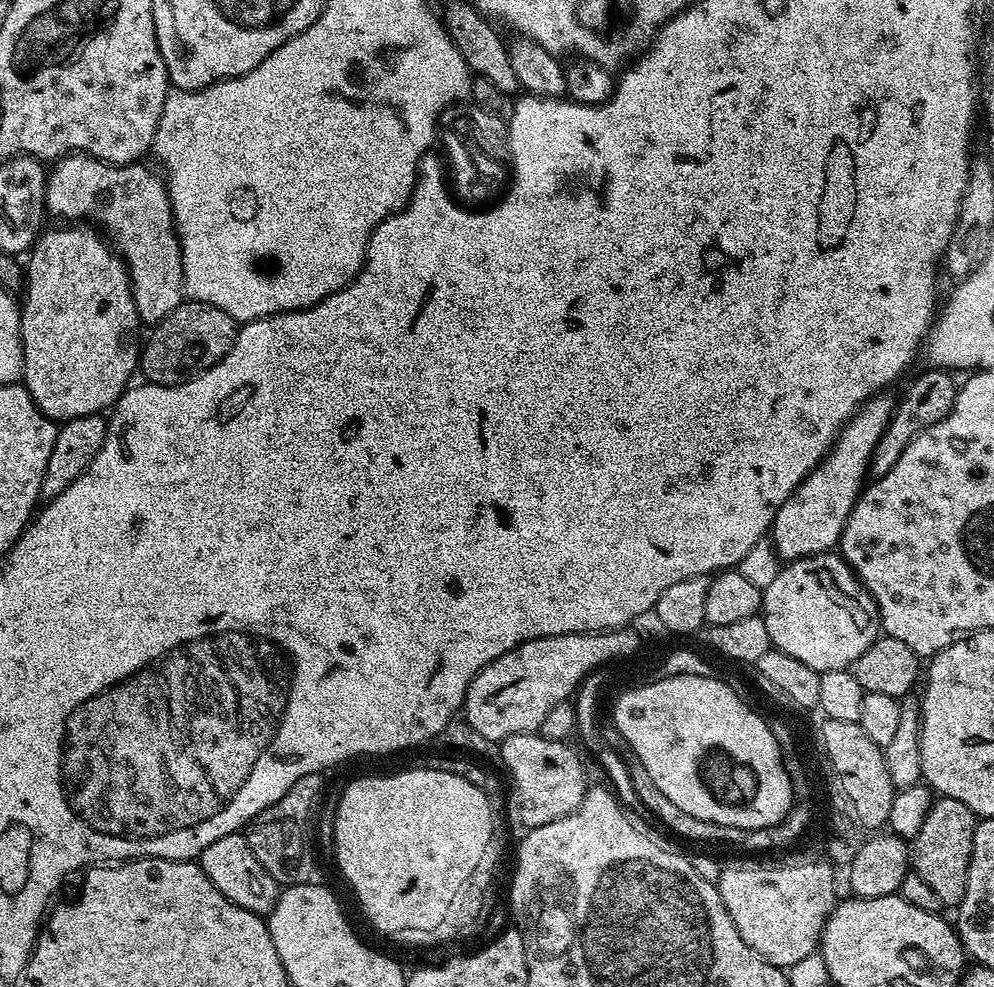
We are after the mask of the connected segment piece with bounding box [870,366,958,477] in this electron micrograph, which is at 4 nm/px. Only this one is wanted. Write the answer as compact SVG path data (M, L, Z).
M935 366L927 369L921 376L916 376L908 384L908 389L901 394L900 400L895 401L892 417L882 434L878 438L878 446L874 446L874 454L870 465L870 472L873 477L885 476L894 467L894 462L902 458L902 450L910 446L910 442L922 430L934 426L934 422L942 422L946 414L954 406L954 398L958 387L958 380L955 380L953 373L948 370L941 370Z

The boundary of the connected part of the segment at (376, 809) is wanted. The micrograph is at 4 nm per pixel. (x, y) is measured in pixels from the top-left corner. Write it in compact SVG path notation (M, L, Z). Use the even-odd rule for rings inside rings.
M429 766L408 768L405 772L394 773L393 776L364 776L361 780L350 781L345 786L340 801L336 804L336 860L340 863L340 872L348 879L348 884L352 887L352 892L356 895L356 900L360 903L365 918L378 931L393 934L403 929L430 930L431 927L438 925L445 915L445 909L449 906L453 893L460 889L461 883L473 873L474 866L478 865L478 858L481 857L486 844L494 840L492 820L494 820L494 814L484 803L480 792L469 787L464 780Z

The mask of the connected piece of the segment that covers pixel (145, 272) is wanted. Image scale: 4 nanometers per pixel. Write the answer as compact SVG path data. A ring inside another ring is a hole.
M69 154L60 157L51 165L44 182L44 206L49 217L57 216L60 222L91 222L106 237L112 245L117 256L123 259L124 265L128 267L128 281L132 284L132 297L136 312L140 315L145 325L155 326L162 323L177 306L184 303L186 293L184 290L184 267L182 266L182 254L180 253L180 238L176 235L176 218L172 214L172 203L168 197L168 186L165 177L159 171L151 172L147 163L137 162L135 164L106 164L102 160L95 160L93 156L83 154Z

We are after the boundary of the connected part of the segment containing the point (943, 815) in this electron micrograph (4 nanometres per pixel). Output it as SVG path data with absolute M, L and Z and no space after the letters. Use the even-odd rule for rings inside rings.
M940 796L928 809L926 820L922 822L922 830L910 844L910 864L938 894L941 905L958 906L966 894L966 878L968 877L968 867L970 866L970 854L974 846L974 830L976 829L978 818L970 810L970 806L962 806L954 798Z

